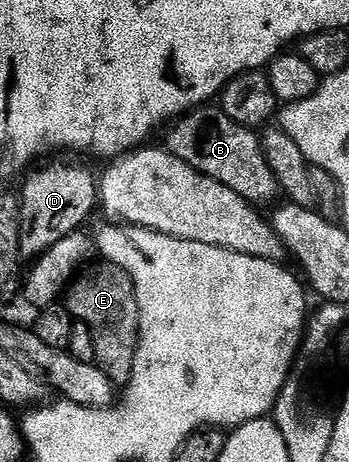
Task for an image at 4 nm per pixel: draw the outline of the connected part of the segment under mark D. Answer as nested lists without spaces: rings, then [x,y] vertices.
[[[53,158],[34,167],[24,177],[25,189],[19,192],[21,213],[19,214],[19,246],[22,257],[33,262],[45,255],[63,238],[82,227],[81,223],[99,208],[99,180],[85,164],[76,164],[76,159]]]

